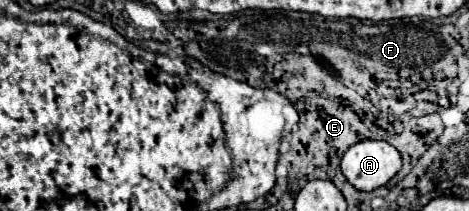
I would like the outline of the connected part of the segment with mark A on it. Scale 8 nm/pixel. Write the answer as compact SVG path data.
M359 141L341 159L341 171L359 191L373 191L391 181L401 169L399 151L387 141Z

